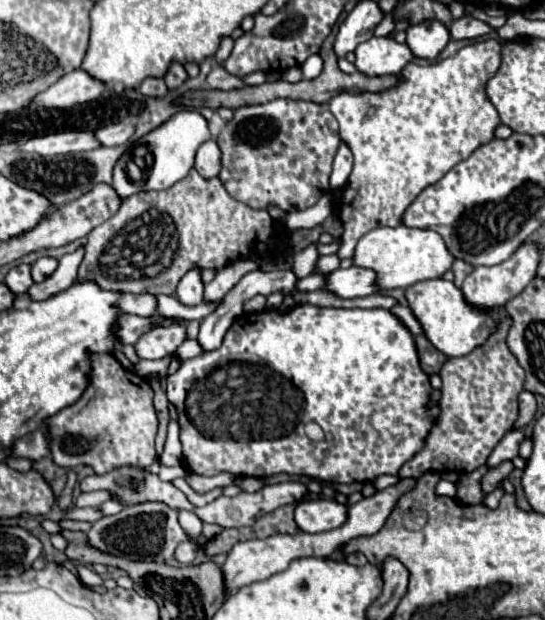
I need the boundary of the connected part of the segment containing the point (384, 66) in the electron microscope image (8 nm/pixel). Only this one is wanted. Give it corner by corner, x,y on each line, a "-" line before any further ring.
372,37
356,47
356,69
362,75
398,75
412,59
412,51
408,45
396,43
388,37

